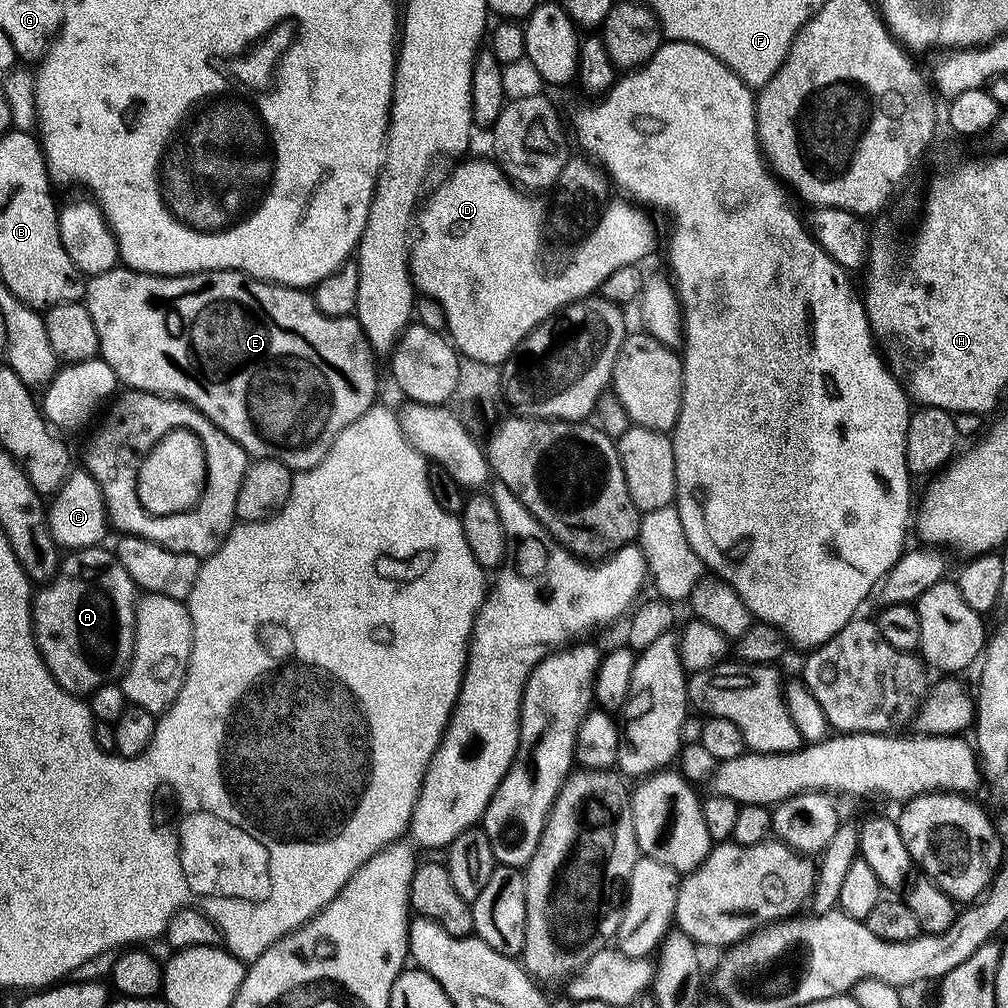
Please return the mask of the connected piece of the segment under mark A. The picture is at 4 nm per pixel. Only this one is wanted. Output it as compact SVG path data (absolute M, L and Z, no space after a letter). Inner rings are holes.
M97 546L95 548L81 548L73 551L71 554L65 555L60 562L60 569L56 571L53 580L43 585L32 597L32 632L36 636L36 645L42 654L42 658L46 662L46 666L50 670L52 677L64 687L67 692L81 698L88 698L93 692L99 690L104 684L115 684L123 677L128 670L128 663L132 660L132 651L134 650L134 642L136 641L136 606L138 603L138 589L136 583L130 578L130 574L126 574L126 570L122 570L122 566L116 560L115 555L111 551L107 552L107 547Z

